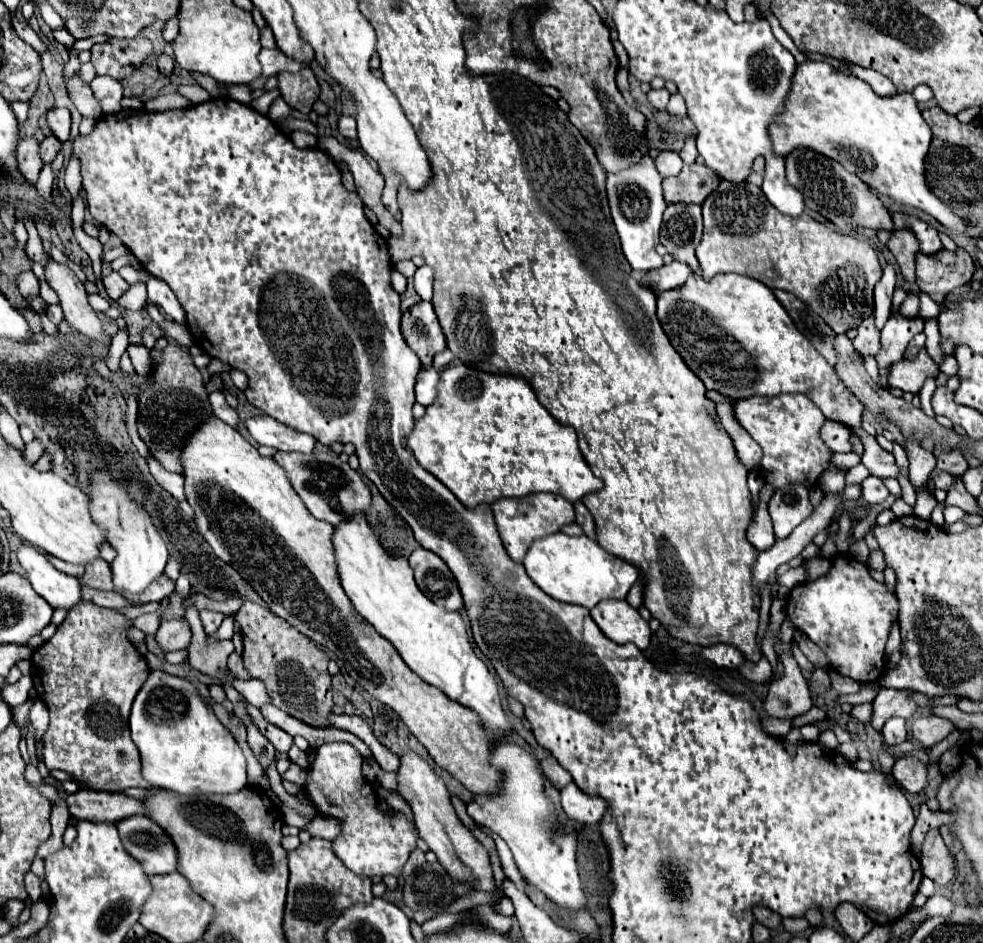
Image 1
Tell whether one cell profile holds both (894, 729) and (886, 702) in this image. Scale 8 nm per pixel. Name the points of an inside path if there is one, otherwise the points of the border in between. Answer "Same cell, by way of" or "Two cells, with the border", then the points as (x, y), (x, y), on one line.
Two cells, with the border (880, 732), (883, 729), (883, 726), (886, 724), (886, 721), (889, 721), (891, 718), (902, 718), (907, 722)

